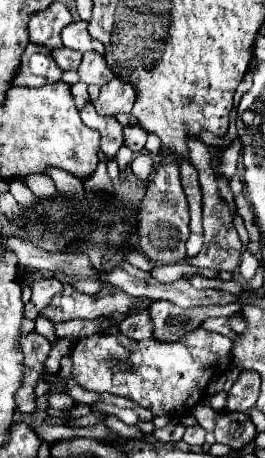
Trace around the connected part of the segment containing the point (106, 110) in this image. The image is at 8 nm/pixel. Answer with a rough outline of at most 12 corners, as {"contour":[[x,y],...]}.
{"contour":[[114,77],[100,87],[94,107],[102,115],[130,113],[136,87]]}

